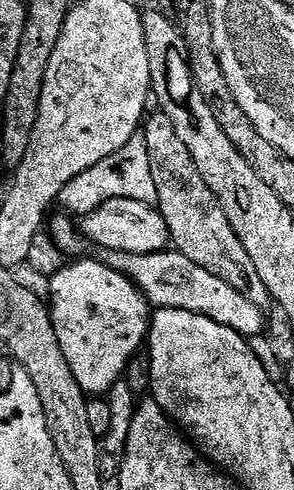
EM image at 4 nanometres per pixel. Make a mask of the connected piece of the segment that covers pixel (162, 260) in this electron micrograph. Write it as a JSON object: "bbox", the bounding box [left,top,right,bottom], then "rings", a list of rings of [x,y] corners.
{"bbox":[103,251,267,339],"rings":[[[176,251],[147,255],[106,252],[103,260],[106,265],[110,265],[112,269],[129,278],[141,290],[141,294],[154,310],[191,311],[195,315],[213,319],[215,323],[221,323],[223,327],[231,327],[231,331],[235,331],[240,337],[246,339],[254,339],[253,337],[259,336],[264,329],[266,332],[265,316],[267,315],[264,310],[255,303],[251,303],[247,295],[239,295],[235,287],[223,283],[223,279],[211,275],[211,271],[199,267],[199,263],[191,263],[187,255]]]}

